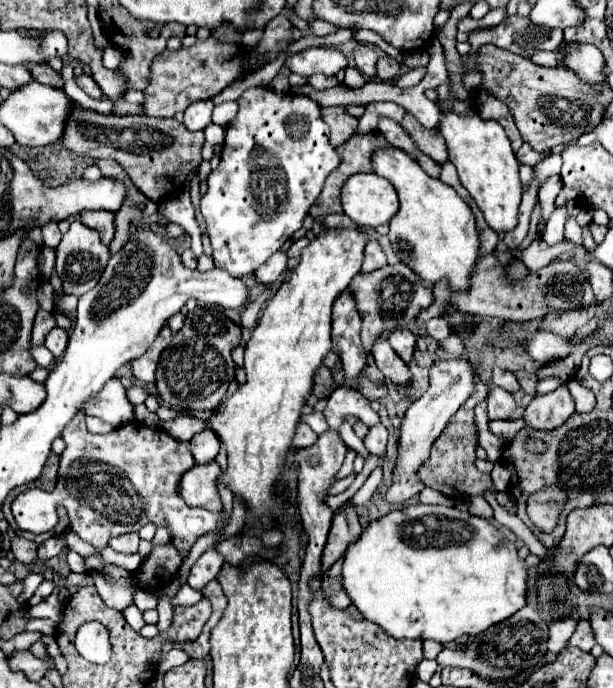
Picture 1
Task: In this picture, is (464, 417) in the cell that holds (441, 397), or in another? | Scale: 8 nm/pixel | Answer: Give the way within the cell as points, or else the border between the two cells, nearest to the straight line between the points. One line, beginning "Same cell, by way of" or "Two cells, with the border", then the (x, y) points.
Two cells, with the border (434, 443), (446, 428), (452, 415), (458, 411), (464, 404), (464, 401), (468, 400), (468, 397), (471, 397), (478, 379)

